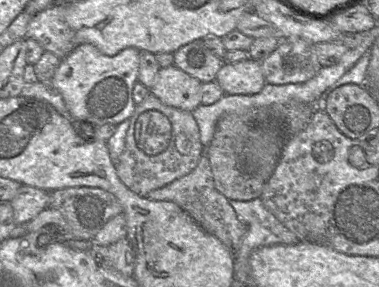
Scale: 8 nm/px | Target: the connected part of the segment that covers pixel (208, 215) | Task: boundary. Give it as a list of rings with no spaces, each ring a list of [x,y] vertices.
[[[205,154],[201,155],[197,166],[190,173],[162,188],[150,191],[146,197],[150,200],[175,203],[204,231],[217,238],[232,253],[239,249],[246,234],[246,227],[238,219],[229,200],[215,188],[210,163]]]

